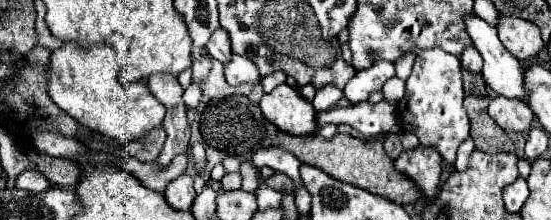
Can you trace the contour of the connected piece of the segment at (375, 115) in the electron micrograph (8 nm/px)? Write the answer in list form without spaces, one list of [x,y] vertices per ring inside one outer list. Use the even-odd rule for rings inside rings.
[[[365,101],[343,109],[341,107],[329,109],[325,113],[319,113],[317,117],[317,127],[323,127],[325,123],[347,123],[367,137],[401,131],[397,123],[397,109],[387,101],[375,103],[375,105]]]

